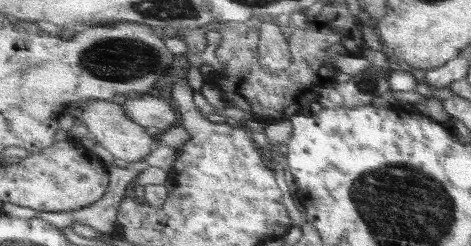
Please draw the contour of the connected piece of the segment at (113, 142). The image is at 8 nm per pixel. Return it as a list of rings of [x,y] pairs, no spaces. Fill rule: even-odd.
[[[90,99],[90,103],[81,108],[82,120],[98,142],[116,157],[122,164],[140,163],[148,159],[157,147],[156,137],[152,137],[145,126],[127,114],[123,105],[109,99]]]

